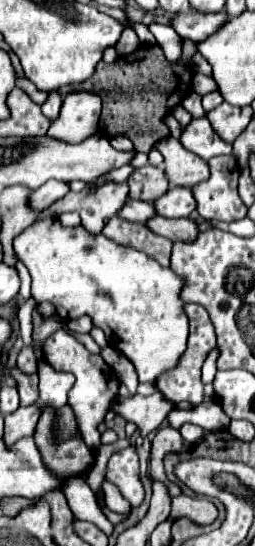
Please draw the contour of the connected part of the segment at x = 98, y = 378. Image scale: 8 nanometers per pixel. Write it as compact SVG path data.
M57 331L45 341L43 353L45 353L45 361L55 371L63 371L63 373L73 373L75 375L75 385L69 391L69 405L71 405L71 409L75 413L75 419L77 419L79 431L83 433L85 443L89 443L89 447L93 447L93 449L99 449L101 433L97 431L97 427L103 423L111 401L119 393L119 379L117 379L117 375L103 361L103 357L89 353L83 343L79 343L75 337L70 337L65 331Z

